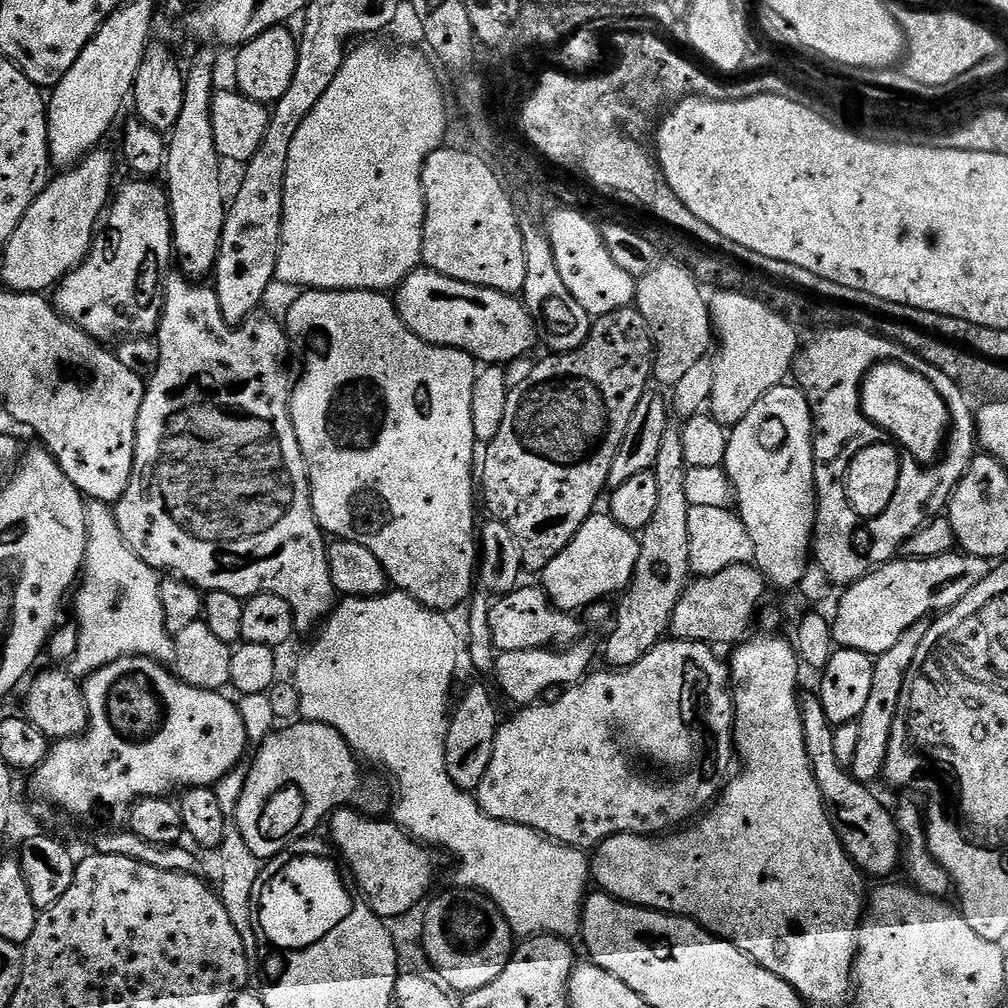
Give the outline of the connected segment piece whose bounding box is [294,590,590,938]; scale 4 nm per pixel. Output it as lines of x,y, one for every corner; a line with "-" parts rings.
389,590
382,596
341,599
319,625
316,641
296,664
294,683
300,699
300,716
305,721
338,730
361,761
381,764
396,779
400,797
396,800
394,823
425,846
449,848
460,863
455,883
489,896
512,928
513,937
575,937
590,888
589,857
581,849
557,844
533,828
490,818
480,809
475,795
456,788
450,782
450,774
446,774
448,695
460,656
462,660
461,637
460,640
456,637
456,628
448,619
445,613
435,612
399,590

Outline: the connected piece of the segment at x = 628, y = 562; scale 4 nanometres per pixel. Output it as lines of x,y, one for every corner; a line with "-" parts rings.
593,514
584,523
582,530
578,530
578,534
574,534
570,546
566,546
566,550
562,550
562,554
558,554
558,558
554,558
554,562
550,562
550,566
544,568
542,591
561,612
572,614
577,611
575,608
584,610
597,602
607,601
609,599
607,596
614,595
613,597
615,597
617,594
623,593
632,580
640,549
637,533
618,526
618,522
611,514
600,515

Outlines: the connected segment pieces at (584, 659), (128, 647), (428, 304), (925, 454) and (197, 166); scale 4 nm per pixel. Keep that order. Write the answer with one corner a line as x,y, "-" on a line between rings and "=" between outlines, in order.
576,642
563,650
550,647
500,652
496,658
494,680
500,683
501,690
516,703
516,706
531,706
541,698
547,697
549,695
547,692
551,688
567,689
571,685
580,683
585,676
589,675
593,667
591,666
592,648
584,643
=
100,504
100,528
89,527
86,534
86,554
82,579
78,584
76,596
76,649
70,657
70,671
77,678
87,678
96,673
102,666
114,662
123,656
150,656
168,666
174,658
175,639
164,625
162,614
162,598
160,597
161,577
122,538
122,530
118,530
118,522
113,505
=
418,266
395,289
396,313
415,336
441,348
457,348
484,366
508,366
525,359
538,337
531,315
515,295
479,288
=
885,362
875,364
868,371
860,386
860,409
871,424
877,424
888,433
904,451
923,464
933,463
940,455
950,430
947,399
933,387
915,367
907,368
904,362
=
204,52
197,58
196,65
187,69
182,114
167,137
168,157
162,173
168,194
168,211
172,213
174,256
177,261
180,259
179,271
193,282
203,281
203,276
213,275
226,211
224,184
220,181
222,161
214,146
213,95
212,56

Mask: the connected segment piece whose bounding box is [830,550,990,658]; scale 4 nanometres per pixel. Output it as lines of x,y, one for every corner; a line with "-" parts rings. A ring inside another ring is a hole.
956,550
925,560
891,560
839,593
836,617
830,620
833,641
841,648
858,650
873,658
880,656
902,638
907,628
958,603
978,582
988,578
989,571
989,561

